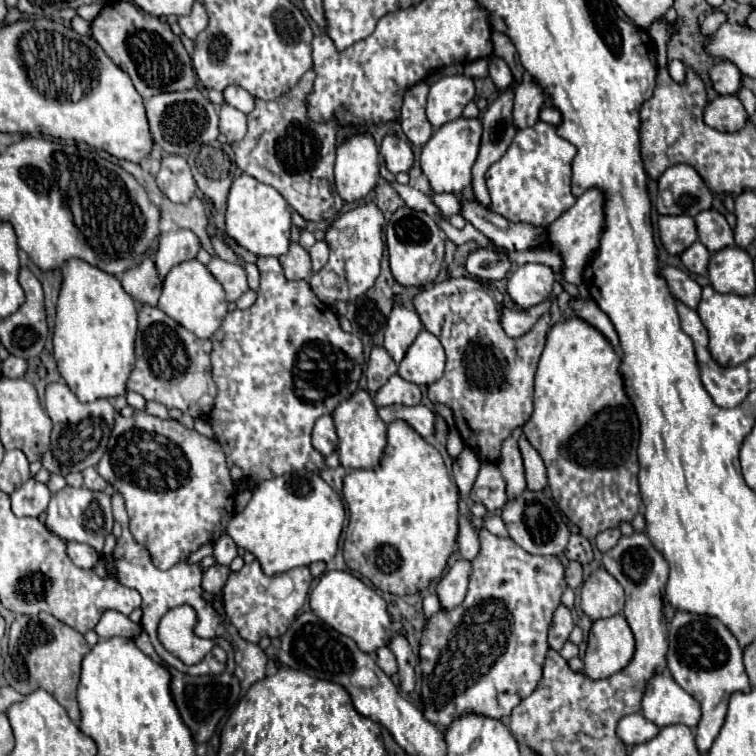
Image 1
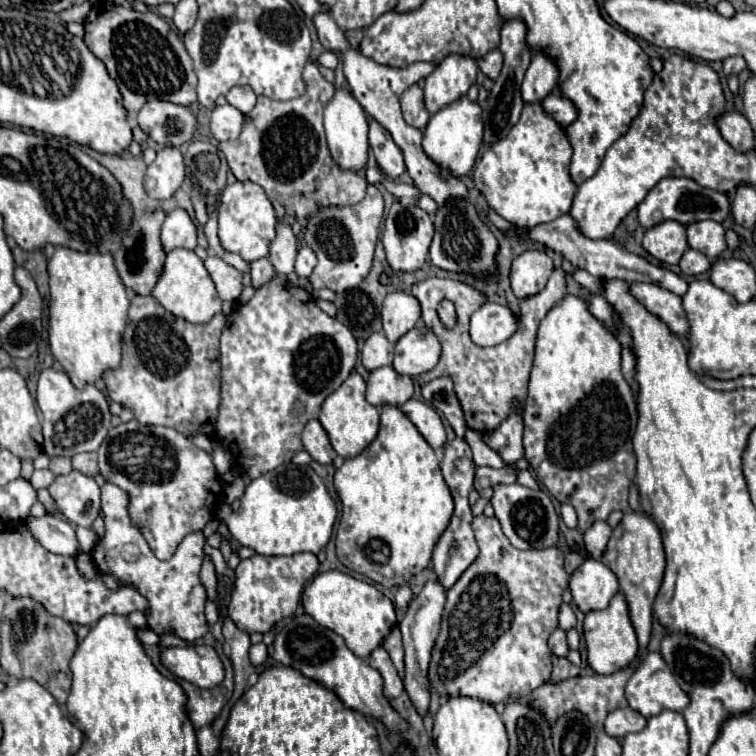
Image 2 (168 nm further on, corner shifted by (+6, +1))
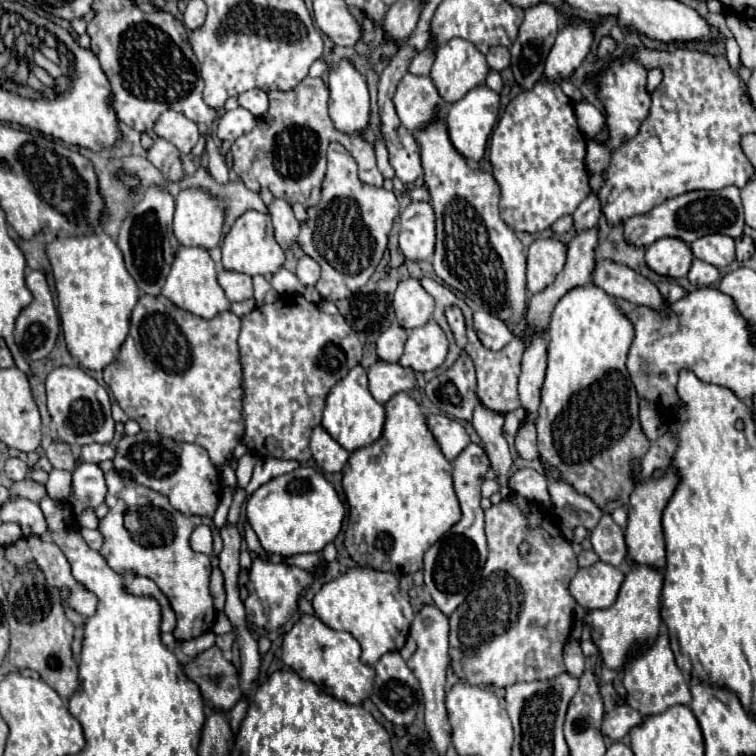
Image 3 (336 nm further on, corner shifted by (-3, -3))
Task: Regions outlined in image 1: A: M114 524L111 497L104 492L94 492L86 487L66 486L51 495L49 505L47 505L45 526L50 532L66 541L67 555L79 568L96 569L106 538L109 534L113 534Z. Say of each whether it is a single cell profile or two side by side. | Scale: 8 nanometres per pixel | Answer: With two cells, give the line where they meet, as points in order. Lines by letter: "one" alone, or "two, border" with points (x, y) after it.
A: two, border (66, 542), (72, 540), (86, 543), (100, 555)

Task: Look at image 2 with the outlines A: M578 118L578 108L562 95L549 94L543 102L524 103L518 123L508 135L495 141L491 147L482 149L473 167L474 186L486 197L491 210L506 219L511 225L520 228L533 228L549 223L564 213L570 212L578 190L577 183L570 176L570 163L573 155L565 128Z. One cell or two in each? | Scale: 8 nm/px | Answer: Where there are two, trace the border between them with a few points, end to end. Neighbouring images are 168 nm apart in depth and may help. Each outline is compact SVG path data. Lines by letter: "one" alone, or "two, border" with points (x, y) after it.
A: two, border (542, 102), (543, 108), (565, 127)

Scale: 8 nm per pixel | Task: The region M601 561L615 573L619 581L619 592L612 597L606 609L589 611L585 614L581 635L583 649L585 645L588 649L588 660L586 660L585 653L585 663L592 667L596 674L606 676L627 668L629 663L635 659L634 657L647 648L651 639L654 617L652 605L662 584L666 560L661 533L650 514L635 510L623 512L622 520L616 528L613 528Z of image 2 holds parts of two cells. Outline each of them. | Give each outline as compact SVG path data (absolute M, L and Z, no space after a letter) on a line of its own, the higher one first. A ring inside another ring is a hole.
M635 510L623 512L622 520L616 528L613 528L601 561L612 569L619 581L619 592L623 593L628 602L639 650L645 650L653 631L652 605L660 590L666 566L661 533L650 514Z
M622 592L616 593L610 604L606 609L601 609L597 611L589 611L585 614L582 621L582 641L583 641L583 649L588 649L588 660L586 660L585 653L585 663L588 664L595 671L596 674L599 675L611 675L612 673L619 672L627 668L629 663L634 660L636 655L640 653L638 638L636 636L636 631L634 630L630 615L629 615L629 607L628 602L626 601Z

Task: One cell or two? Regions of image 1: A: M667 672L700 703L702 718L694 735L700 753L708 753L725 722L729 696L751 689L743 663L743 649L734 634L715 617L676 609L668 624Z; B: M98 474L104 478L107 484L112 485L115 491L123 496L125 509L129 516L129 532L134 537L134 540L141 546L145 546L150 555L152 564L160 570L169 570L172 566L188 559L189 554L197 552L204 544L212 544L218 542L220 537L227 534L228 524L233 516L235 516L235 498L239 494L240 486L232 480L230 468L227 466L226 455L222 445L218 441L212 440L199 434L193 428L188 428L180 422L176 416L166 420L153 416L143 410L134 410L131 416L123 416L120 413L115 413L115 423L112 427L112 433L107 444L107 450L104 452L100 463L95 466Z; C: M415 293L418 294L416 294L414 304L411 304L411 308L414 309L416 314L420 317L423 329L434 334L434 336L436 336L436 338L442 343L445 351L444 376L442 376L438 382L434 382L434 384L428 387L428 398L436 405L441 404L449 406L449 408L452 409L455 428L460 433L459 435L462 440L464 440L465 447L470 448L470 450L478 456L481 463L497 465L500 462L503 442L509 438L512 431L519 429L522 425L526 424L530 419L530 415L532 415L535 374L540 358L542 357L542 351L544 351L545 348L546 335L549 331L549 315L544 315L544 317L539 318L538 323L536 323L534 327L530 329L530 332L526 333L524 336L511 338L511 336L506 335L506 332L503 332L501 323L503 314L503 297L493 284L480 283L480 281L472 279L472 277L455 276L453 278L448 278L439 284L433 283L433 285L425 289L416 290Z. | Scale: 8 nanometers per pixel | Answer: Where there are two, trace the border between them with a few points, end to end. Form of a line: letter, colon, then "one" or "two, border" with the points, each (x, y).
A: one
B: one
C: one

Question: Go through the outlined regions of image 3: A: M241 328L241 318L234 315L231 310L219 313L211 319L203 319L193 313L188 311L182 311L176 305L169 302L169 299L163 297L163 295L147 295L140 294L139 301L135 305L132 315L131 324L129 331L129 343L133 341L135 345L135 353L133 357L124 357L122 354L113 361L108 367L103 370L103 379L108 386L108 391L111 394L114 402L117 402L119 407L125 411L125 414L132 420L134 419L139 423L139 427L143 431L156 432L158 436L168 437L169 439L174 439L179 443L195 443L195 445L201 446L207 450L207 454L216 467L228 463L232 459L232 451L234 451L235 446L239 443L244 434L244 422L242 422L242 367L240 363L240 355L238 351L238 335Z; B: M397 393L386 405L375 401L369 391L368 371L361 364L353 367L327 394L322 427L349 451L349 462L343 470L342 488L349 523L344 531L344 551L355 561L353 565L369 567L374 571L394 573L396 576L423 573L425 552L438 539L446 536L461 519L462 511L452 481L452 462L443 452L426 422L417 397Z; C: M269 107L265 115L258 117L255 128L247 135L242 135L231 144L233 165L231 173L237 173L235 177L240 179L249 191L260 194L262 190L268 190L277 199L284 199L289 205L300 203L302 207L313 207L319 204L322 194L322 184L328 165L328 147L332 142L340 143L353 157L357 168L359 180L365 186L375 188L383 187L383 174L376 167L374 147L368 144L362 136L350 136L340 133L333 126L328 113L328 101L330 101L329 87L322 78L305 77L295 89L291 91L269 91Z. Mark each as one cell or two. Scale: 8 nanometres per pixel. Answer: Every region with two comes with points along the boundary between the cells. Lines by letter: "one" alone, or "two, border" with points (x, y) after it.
A: one
B: two, border (384, 406), (384, 424), (378, 439), (350, 453)
C: one

